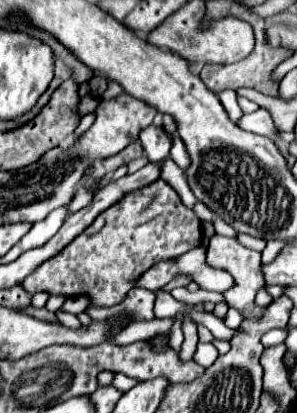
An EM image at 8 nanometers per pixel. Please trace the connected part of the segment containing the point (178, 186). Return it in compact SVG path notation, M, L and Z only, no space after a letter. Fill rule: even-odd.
M166 158L164 164L166 164L166 168L162 168L162 178L164 178L164 182L168 182L168 184L178 192L178 196L180 196L182 202L184 202L184 206L192 208L192 206L196 204L196 198L194 198L194 194L190 192L188 184L186 184L184 170L178 168L172 158Z

